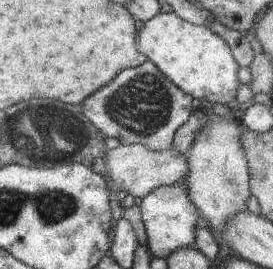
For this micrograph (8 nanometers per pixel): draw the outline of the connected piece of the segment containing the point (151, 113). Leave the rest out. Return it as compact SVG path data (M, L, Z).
M149 59L118 74L111 84L83 100L81 106L85 116L106 137L117 138L121 145L143 145L155 152L171 150L179 128L189 124L191 117L201 109L194 97L183 92Z

